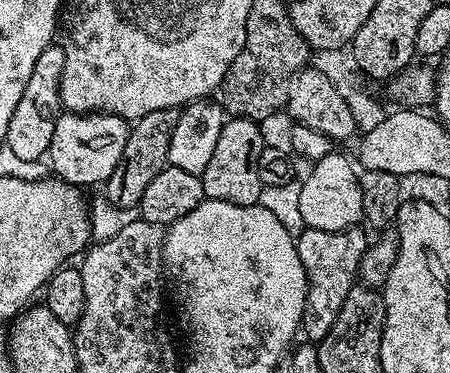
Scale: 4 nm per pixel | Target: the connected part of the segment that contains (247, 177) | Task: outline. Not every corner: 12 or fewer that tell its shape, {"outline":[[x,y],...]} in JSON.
{"outline":[[231,117],[201,176],[206,198],[246,207],[264,185],[262,126]]}

